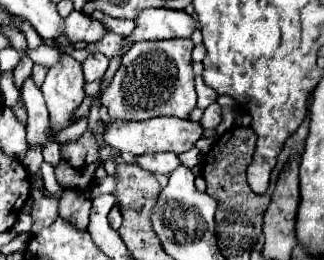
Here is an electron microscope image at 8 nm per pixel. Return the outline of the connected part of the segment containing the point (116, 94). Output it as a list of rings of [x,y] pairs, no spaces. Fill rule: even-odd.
[[[186,38],[186,40],[158,40],[158,42],[136,42],[136,46],[132,46],[124,58],[122,58],[122,66],[120,66],[120,72],[116,72],[116,78],[112,80],[112,86],[102,94],[100,102],[104,106],[108,106],[108,112],[110,114],[116,114],[116,118],[136,118],[136,120],[144,120],[144,118],[156,118],[156,114],[160,116],[176,116],[176,118],[186,118],[194,108],[196,108],[196,92],[194,92],[194,72],[192,72],[192,40]]]

